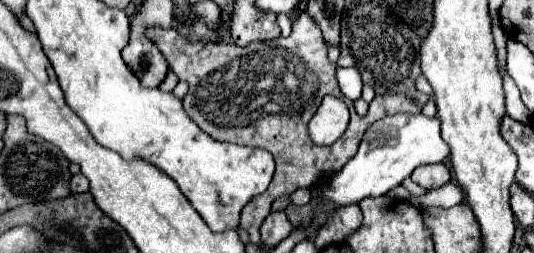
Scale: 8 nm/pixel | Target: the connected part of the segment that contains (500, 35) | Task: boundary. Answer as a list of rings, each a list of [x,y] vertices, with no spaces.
[[[492,20],[492,30],[494,30],[494,40],[496,40],[496,48],[498,48],[498,62],[500,62],[500,66],[504,66],[506,64],[506,32],[500,28],[500,24],[498,24],[498,20]]]

